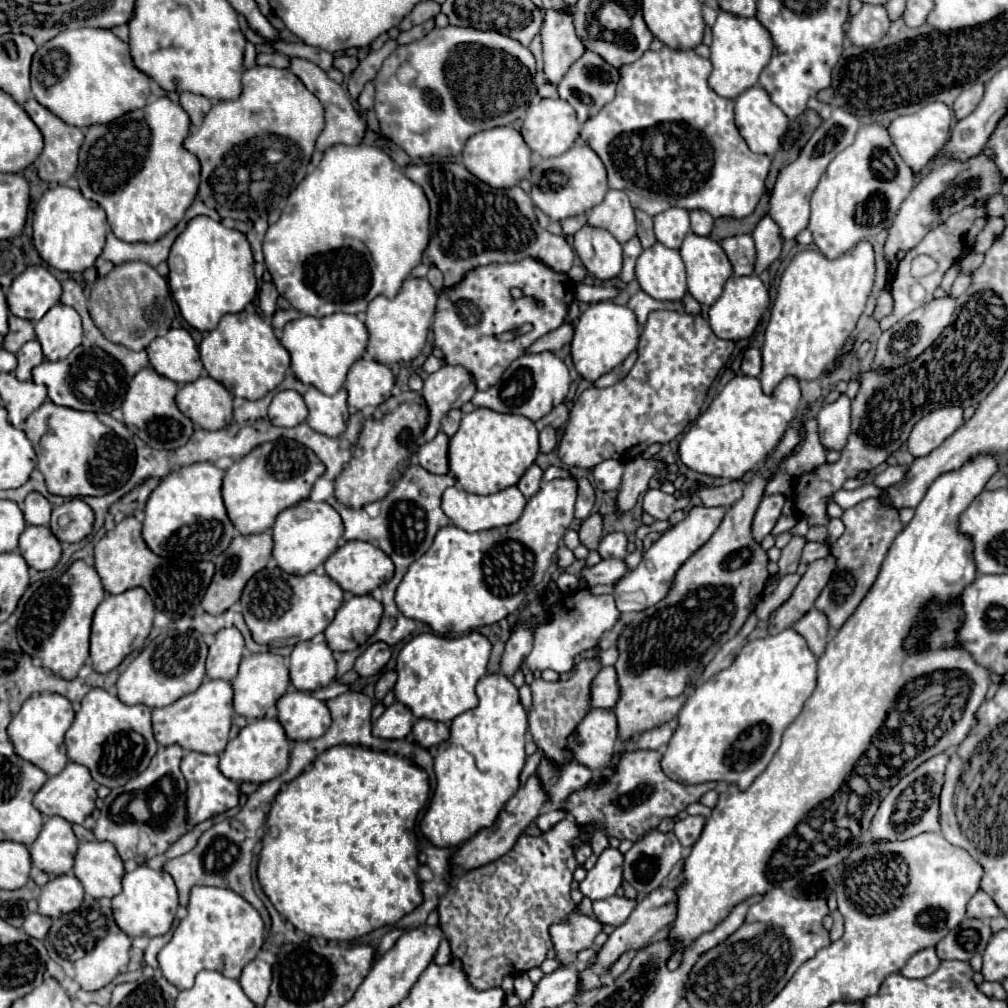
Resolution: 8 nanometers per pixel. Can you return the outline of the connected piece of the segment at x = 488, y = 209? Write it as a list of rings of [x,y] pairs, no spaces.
[[[459,163],[407,165],[405,175],[417,185],[421,185],[421,189],[425,191],[425,197],[429,199],[431,239],[427,245],[427,257],[443,273],[447,289],[455,287],[471,269],[477,269],[489,263],[511,263],[511,261],[521,261],[525,257],[533,257],[557,273],[569,273],[569,269],[573,267],[573,259],[575,259],[573,249],[567,245],[563,235],[553,235],[539,227],[535,217],[535,207],[529,195],[521,187],[493,189],[487,183],[479,181],[475,175],[471,175]]]

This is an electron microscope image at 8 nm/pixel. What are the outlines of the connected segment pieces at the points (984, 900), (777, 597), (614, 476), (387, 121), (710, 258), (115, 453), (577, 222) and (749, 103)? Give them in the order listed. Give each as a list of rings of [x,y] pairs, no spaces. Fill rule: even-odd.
[[[977,891],[973,895],[973,899],[967,905],[967,917],[975,917],[975,919],[993,919],[1001,915],[1001,909],[995,905],[995,901],[985,893],[985,891]]]
[[[793,573],[793,575],[785,575],[779,585],[775,587],[775,591],[771,595],[767,595],[765,599],[759,601],[757,605],[757,615],[761,621],[769,621],[769,617],[773,615],[773,611],[777,611],[793,593],[793,589],[797,587],[801,575],[799,573]]]
[[[607,459],[603,463],[599,463],[593,469],[593,477],[595,477],[595,487],[599,491],[617,491],[621,485],[621,475],[623,475],[623,463],[615,461],[615,459]]]
[[[435,27],[423,39],[397,47],[383,63],[373,79],[375,83],[375,113],[381,123],[381,133],[395,141],[409,157],[459,155],[465,141],[485,129],[511,125],[527,111],[535,75],[535,57],[527,47],[497,31],[479,31],[473,27]],[[401,69],[413,69],[413,81],[401,81]]]
[[[689,233],[679,249],[687,267],[687,291],[701,303],[713,305],[727,279],[733,275],[731,263],[717,241]]]
[[[47,399],[37,411],[33,411],[33,415],[29,415],[23,431],[33,443],[39,471],[43,473],[47,489],[53,495],[107,495],[119,489],[119,479],[129,479],[129,471],[135,465],[133,435],[111,415],[59,407]]]
[[[577,215],[577,217],[569,217],[569,219],[563,219],[561,221],[561,227],[563,227],[563,235],[575,235],[583,225],[585,225],[585,215]]]
[[[755,85],[735,99],[735,125],[753,153],[773,155],[779,149],[783,133],[787,131],[787,117],[775,103],[771,103],[767,91]]]

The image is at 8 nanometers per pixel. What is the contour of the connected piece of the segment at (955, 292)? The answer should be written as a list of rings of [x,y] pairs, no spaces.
[[[961,273],[957,279],[955,279],[955,283],[953,283],[953,287],[951,287],[951,295],[953,297],[959,297],[967,287],[969,287],[969,283],[971,283],[971,273]]]

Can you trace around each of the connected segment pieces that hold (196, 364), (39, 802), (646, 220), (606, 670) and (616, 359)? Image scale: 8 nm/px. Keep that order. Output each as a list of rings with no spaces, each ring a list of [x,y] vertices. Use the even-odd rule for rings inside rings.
[[[171,329],[167,335],[153,339],[147,353],[151,367],[179,385],[201,377],[203,363],[193,337],[185,329]]]
[[[69,761],[67,767],[59,773],[59,775],[53,775],[45,781],[45,785],[35,793],[33,797],[33,805],[35,809],[39,809],[41,815],[45,817],[53,817],[53,815],[59,815],[63,817],[65,821],[69,823],[83,823],[85,817],[89,817],[95,809],[95,799],[97,799],[97,793],[95,793],[95,781],[91,779],[89,775],[89,769],[79,765],[79,763],[73,763]]]
[[[635,211],[637,217],[637,237],[641,241],[643,247],[651,247],[655,243],[655,235],[653,235],[653,217],[647,215],[645,211]]]
[[[603,667],[591,683],[591,707],[613,709],[619,699],[617,673],[613,667]]]
[[[599,301],[589,305],[587,311],[575,323],[575,335],[571,341],[571,359],[577,373],[587,381],[597,381],[601,375],[613,371],[625,361],[625,357],[635,351],[639,341],[637,319],[629,307],[615,305],[613,301]]]

